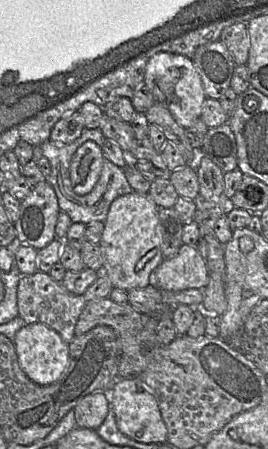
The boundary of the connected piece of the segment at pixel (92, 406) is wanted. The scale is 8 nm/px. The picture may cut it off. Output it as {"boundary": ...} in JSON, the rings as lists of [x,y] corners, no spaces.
{"boundary":[[[104,393],[85,396],[74,408],[77,427],[97,430],[107,417],[109,401]]]}

